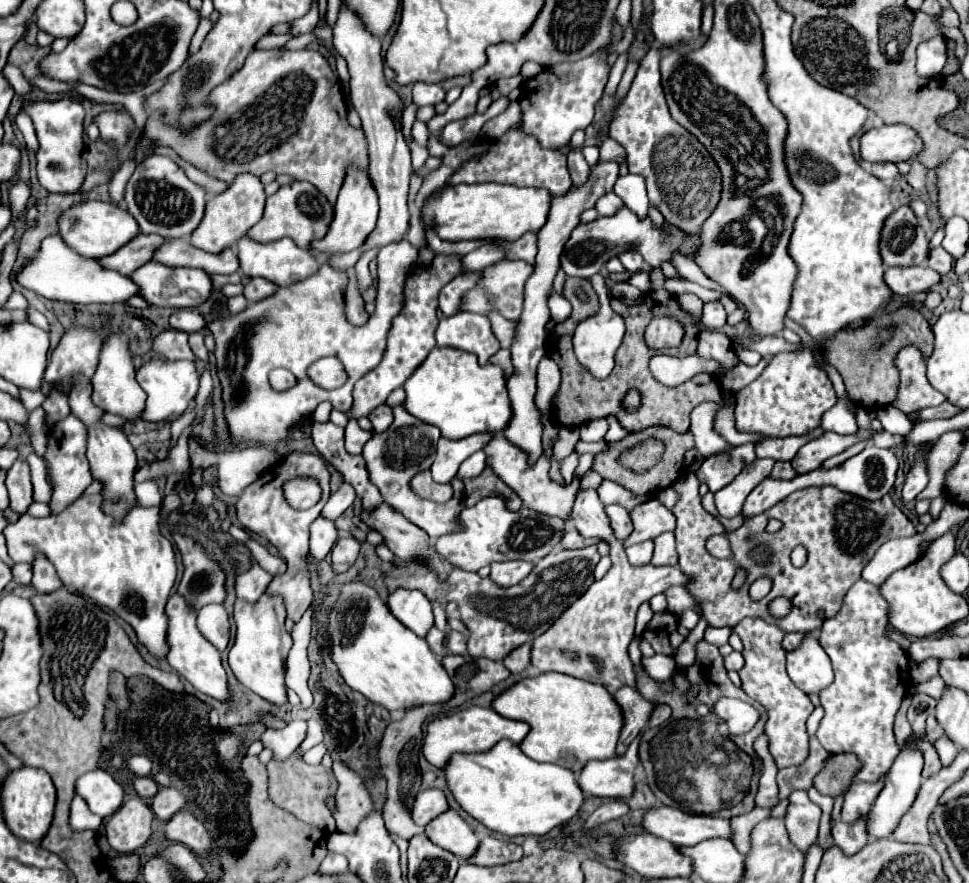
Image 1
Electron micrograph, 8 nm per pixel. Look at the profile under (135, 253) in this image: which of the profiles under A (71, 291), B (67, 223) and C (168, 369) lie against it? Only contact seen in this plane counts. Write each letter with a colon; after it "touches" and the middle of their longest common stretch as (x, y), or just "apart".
A: touches (113, 269)
B: touches (120, 248)
C: apart

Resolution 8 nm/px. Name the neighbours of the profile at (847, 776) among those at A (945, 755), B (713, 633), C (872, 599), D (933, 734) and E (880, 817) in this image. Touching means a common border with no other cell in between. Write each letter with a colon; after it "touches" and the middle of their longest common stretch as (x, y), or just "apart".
A: apart
B: apart
C: touches (856, 756)
D: apart
E: apart

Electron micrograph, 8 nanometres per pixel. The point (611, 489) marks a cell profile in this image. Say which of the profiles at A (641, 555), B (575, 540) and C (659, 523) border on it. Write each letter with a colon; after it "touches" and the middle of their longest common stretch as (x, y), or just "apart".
A: apart
B: apart
C: touches (640, 503)

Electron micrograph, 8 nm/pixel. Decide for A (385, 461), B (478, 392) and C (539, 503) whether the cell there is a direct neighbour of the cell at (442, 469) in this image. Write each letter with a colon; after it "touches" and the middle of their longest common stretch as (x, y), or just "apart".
A: touches (435, 452)
B: touches (467, 436)
C: touches (488, 441)

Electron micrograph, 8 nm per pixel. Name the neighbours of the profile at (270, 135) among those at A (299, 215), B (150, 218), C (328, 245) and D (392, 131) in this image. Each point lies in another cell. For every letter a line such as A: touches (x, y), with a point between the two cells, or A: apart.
A: touches (316, 188)
B: touches (145, 160)
C: touches (344, 177)
D: touches (366, 147)

